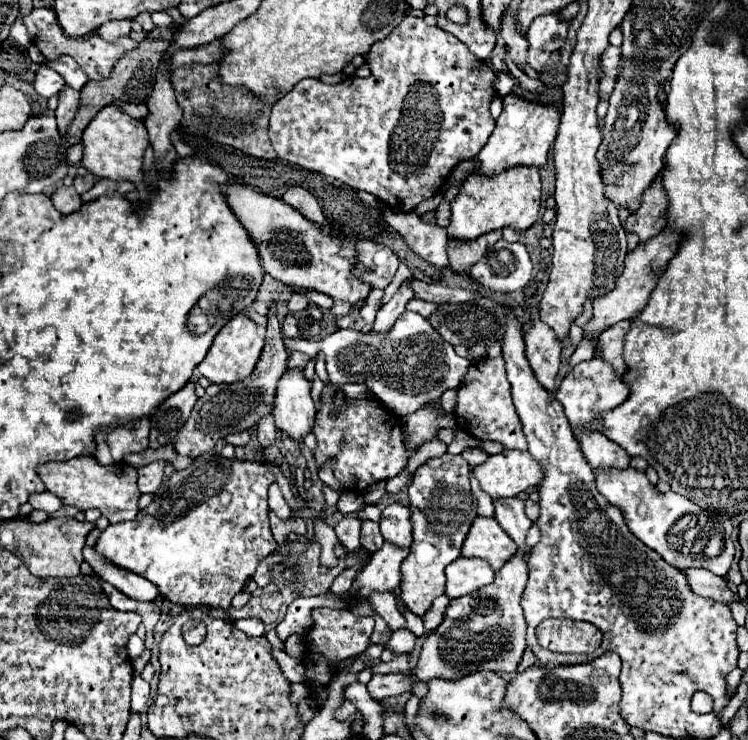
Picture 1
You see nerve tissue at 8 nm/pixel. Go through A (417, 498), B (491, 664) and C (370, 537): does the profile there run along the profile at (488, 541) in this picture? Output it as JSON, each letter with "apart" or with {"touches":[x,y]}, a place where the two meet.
{"A":{"touches":[466,535]},"B":{"touches":[506,561]},"C":"apart"}

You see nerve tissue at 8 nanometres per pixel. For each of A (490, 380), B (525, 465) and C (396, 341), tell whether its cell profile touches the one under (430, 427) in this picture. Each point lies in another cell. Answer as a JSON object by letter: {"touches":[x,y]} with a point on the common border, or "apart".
{"A":{"touches":[455,418]},"B":"apart","C":{"touches":[421,409]}}

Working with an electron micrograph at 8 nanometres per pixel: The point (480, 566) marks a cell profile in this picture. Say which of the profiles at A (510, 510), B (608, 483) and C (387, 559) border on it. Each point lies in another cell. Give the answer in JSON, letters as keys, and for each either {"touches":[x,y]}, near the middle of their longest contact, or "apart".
{"A":"apart","B":"apart","C":"apart"}

